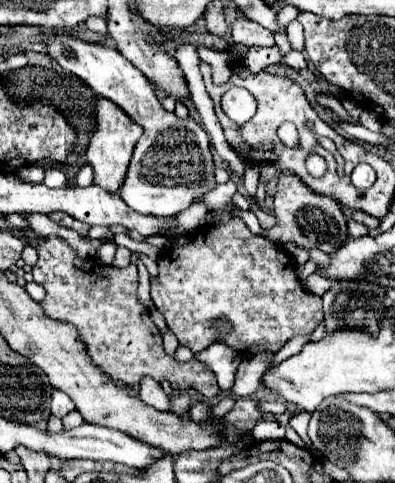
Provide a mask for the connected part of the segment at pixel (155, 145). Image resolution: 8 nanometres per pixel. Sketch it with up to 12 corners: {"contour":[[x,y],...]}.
{"contour":[[47,37],[47,55],[145,131],[119,189],[173,217],[215,185],[209,137],[159,103],[117,49]]}

